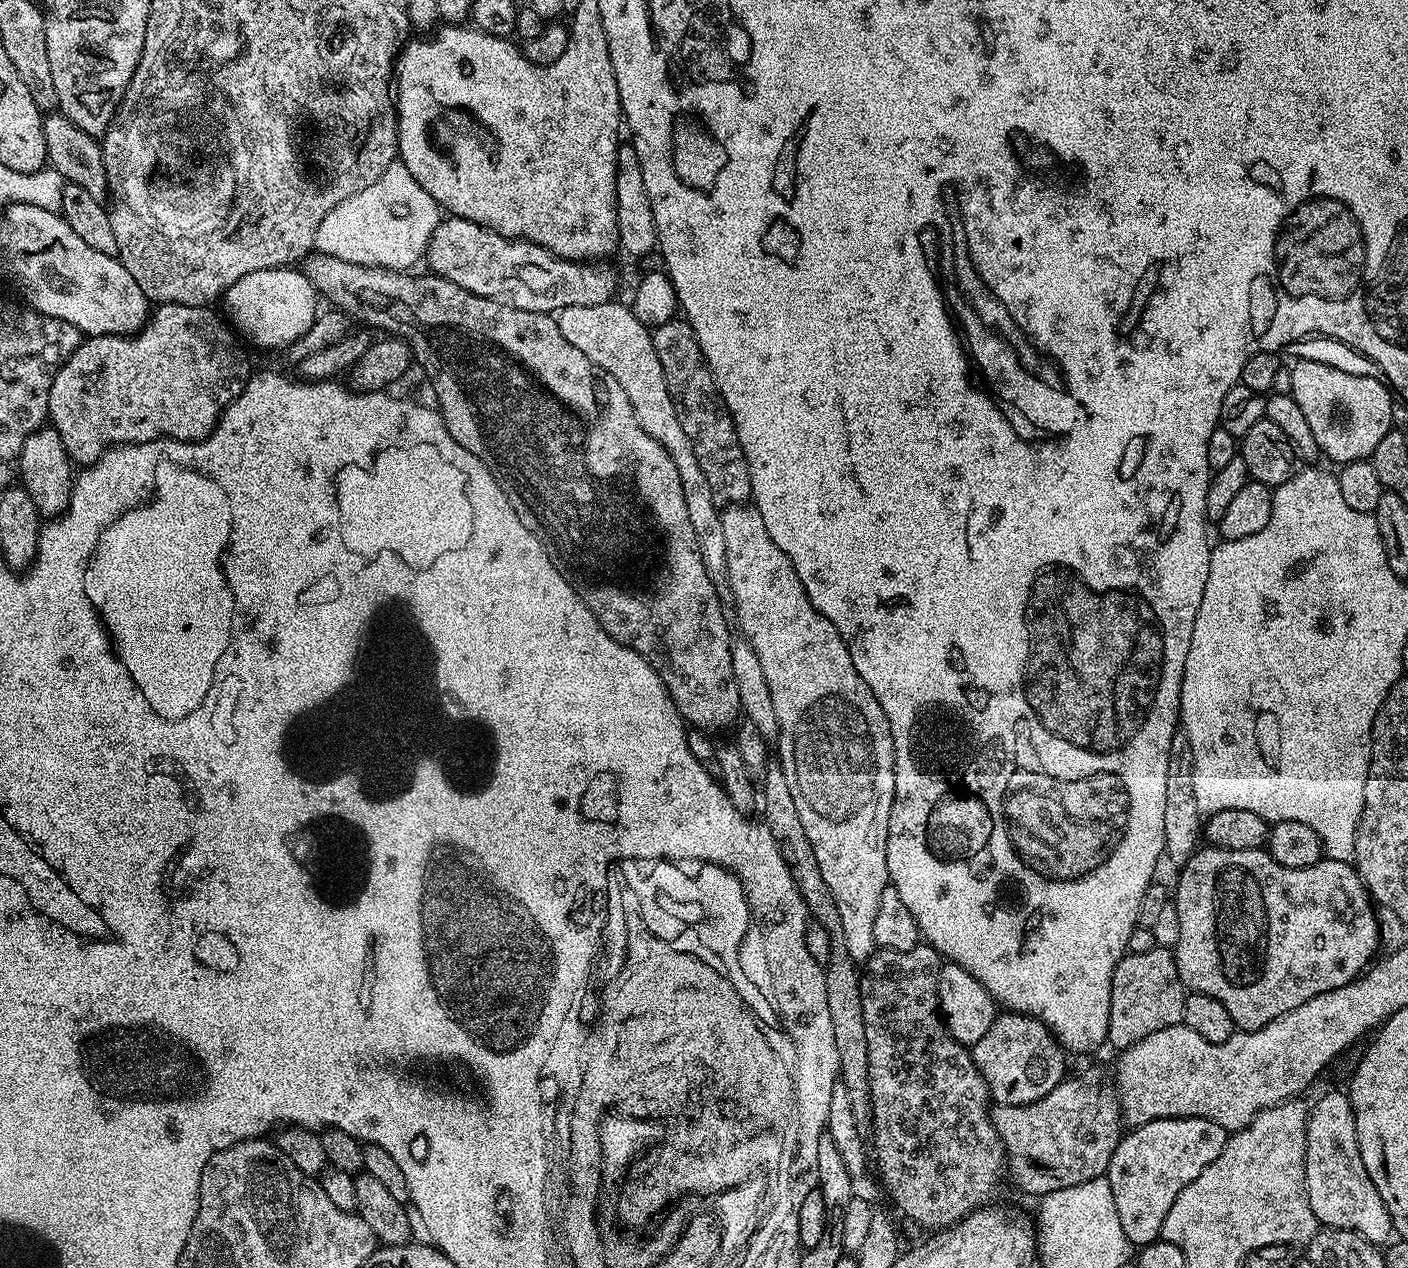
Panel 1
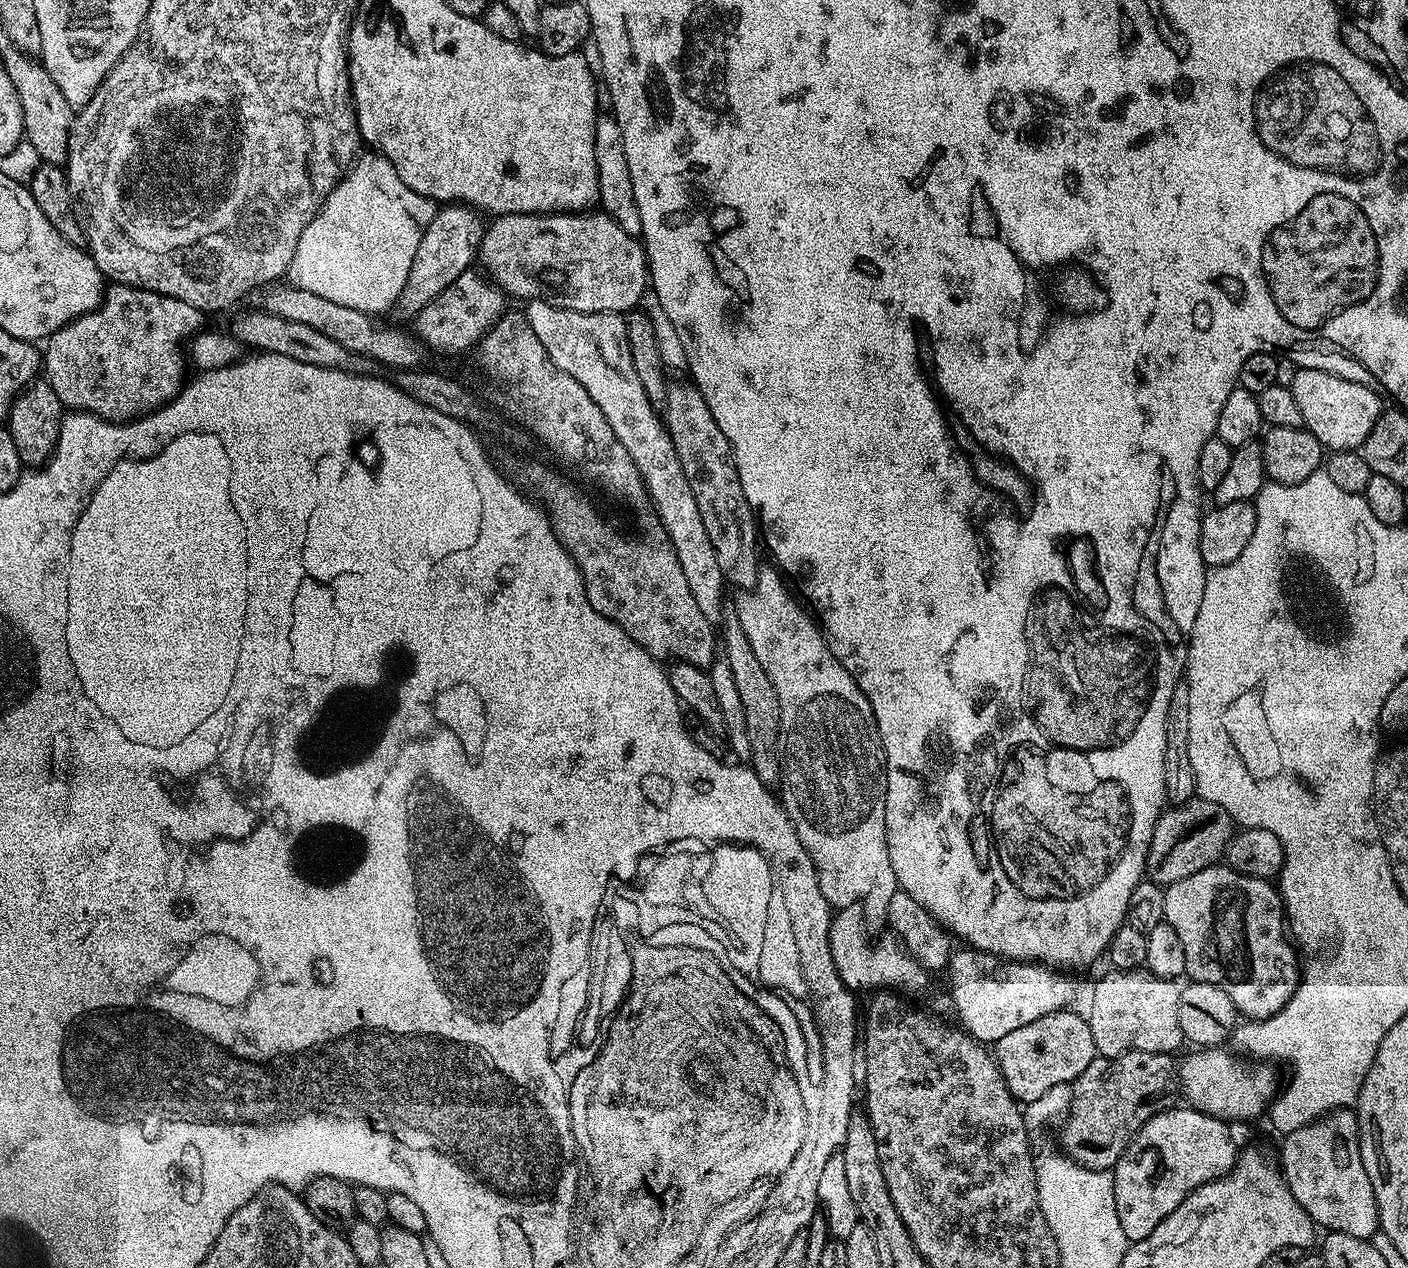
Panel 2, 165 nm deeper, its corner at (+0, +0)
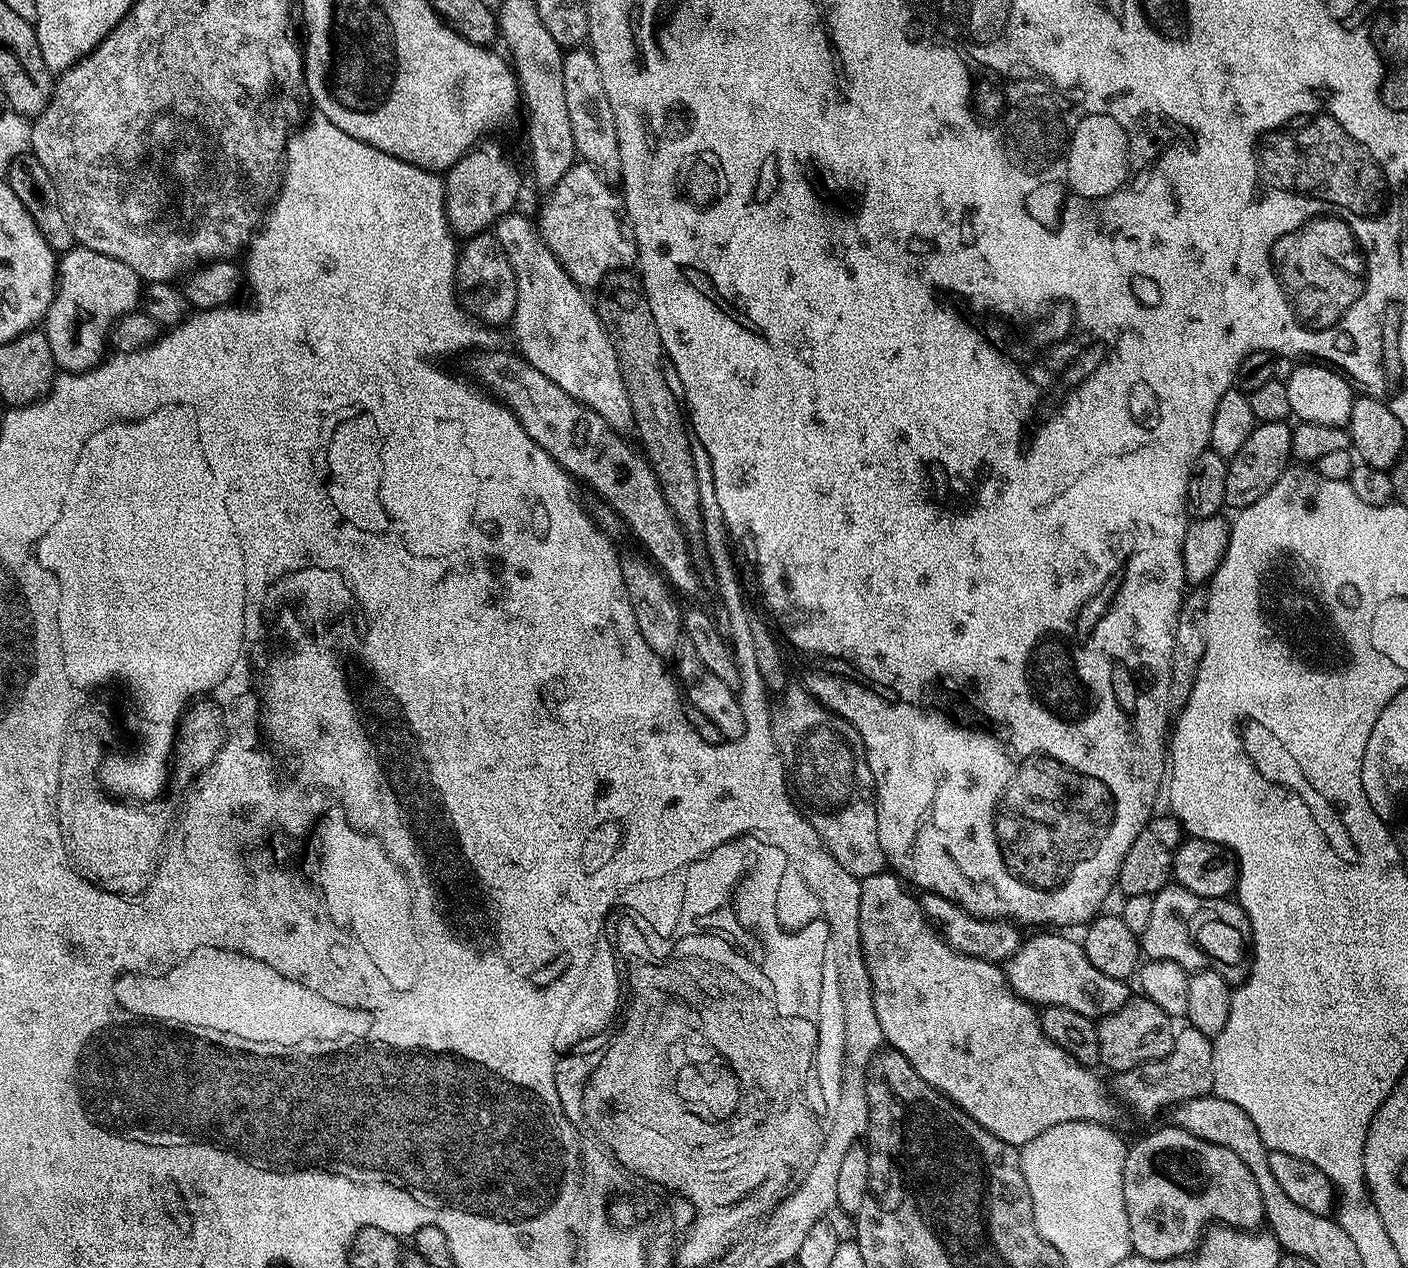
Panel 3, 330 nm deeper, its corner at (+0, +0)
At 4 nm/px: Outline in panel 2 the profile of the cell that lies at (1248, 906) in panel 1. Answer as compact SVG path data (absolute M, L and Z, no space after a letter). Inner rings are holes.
M1227 866L1204 868L1164 888L1164 918L1182 942L1187 979L1226 990L1241 1017L1265 1020L1290 1002L1300 984L1302 964L1296 961L1297 949L1286 935L1286 913L1275 883L1243 876Z

